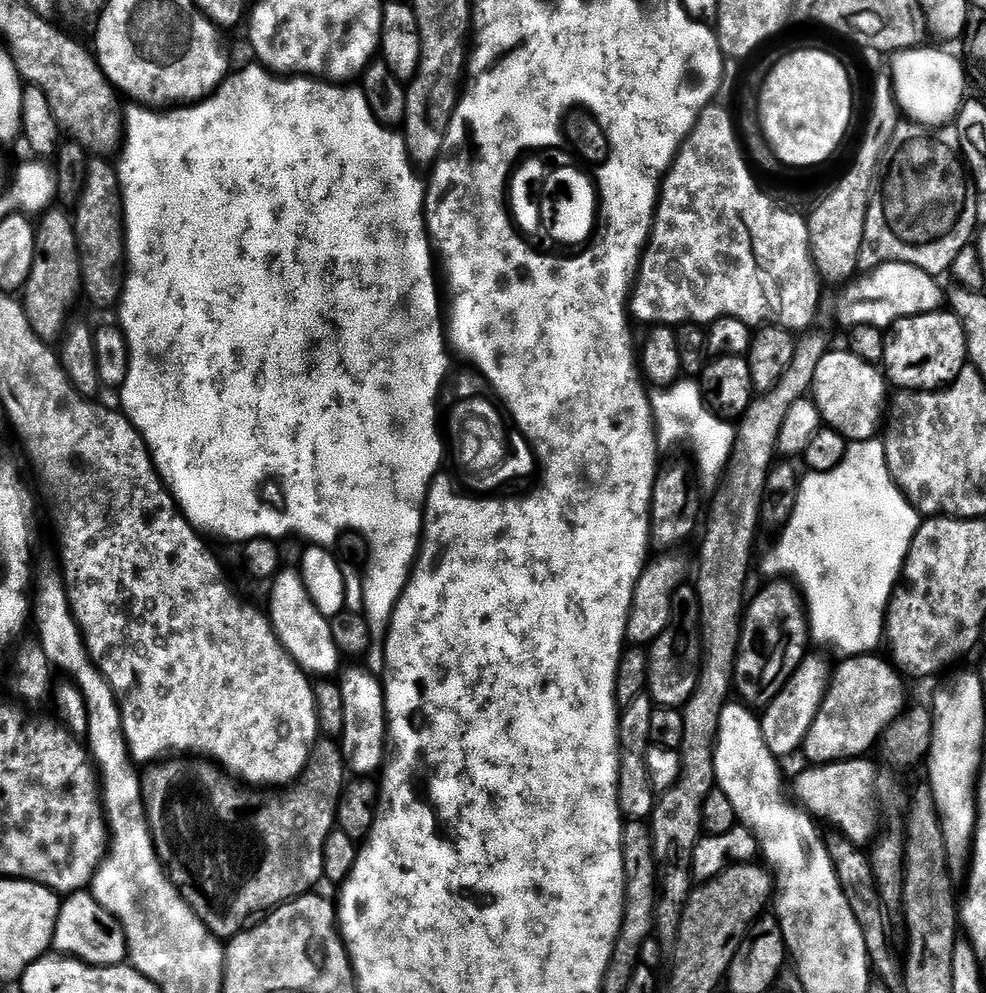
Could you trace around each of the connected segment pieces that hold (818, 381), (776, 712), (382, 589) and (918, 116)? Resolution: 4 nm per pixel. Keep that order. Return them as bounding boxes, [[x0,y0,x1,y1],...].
[[812,348,886,443],[759,655,834,758],[118,62,450,638],[891,46,966,130]]

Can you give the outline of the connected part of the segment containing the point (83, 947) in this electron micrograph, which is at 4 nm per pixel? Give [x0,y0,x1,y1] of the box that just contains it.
[52,890,128,968]

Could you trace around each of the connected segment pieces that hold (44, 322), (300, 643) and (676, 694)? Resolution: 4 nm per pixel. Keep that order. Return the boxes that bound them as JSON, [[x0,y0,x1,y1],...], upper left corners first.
[[22,210,84,342],[268,567,342,677],[648,586,704,708]]

